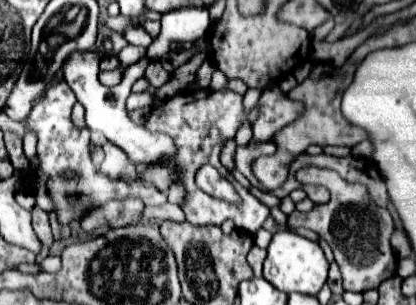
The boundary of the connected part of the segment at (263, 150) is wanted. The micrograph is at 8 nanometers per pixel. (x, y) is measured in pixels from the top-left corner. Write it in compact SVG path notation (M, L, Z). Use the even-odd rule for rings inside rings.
M250 142L246 148L236 150L236 168L238 168L238 172L242 172L248 178L248 182L256 188L262 188L262 184L258 182L258 178L252 172L252 162L256 158L268 156L268 154L274 154L274 142L266 142L266 144Z

